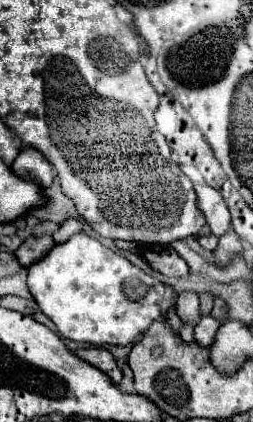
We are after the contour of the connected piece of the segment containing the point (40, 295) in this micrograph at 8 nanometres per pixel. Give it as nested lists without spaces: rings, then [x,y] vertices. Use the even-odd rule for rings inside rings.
[[[84,233],[70,237],[62,245],[54,245],[48,255],[36,261],[28,269],[28,287],[42,313],[54,321],[62,337],[92,345],[128,345],[154,321],[168,321],[168,311],[176,307],[176,291],[172,287],[162,285],[156,277],[132,265],[126,257]]]

